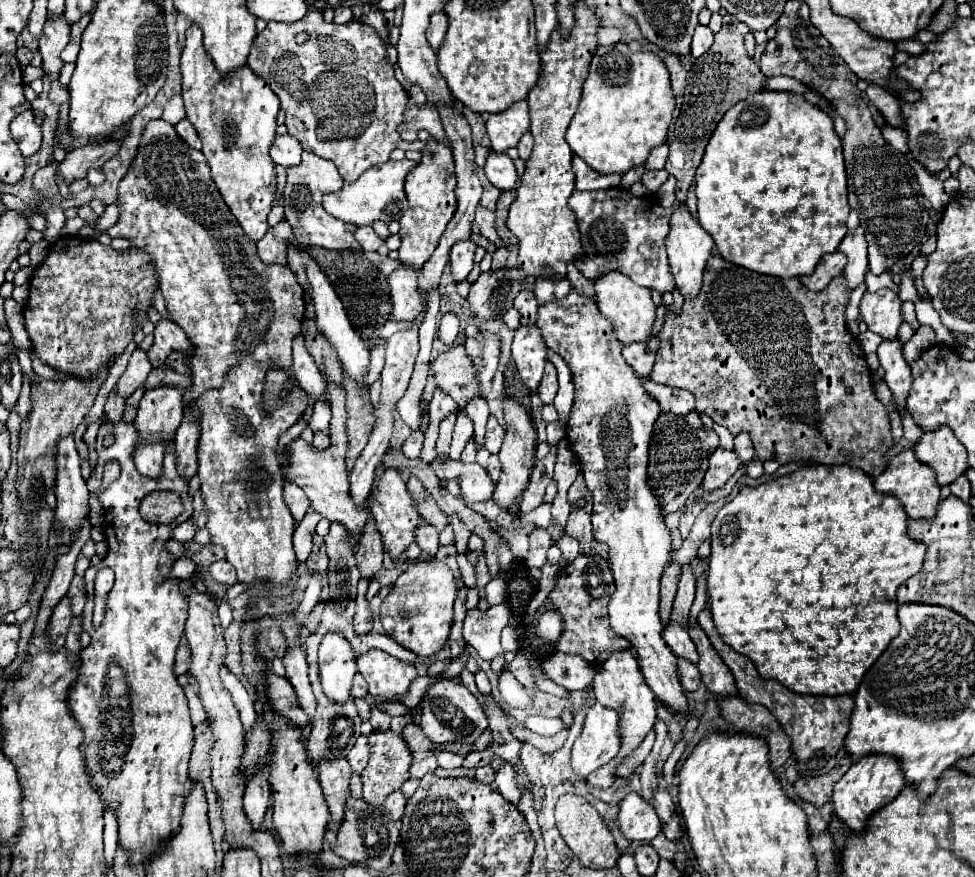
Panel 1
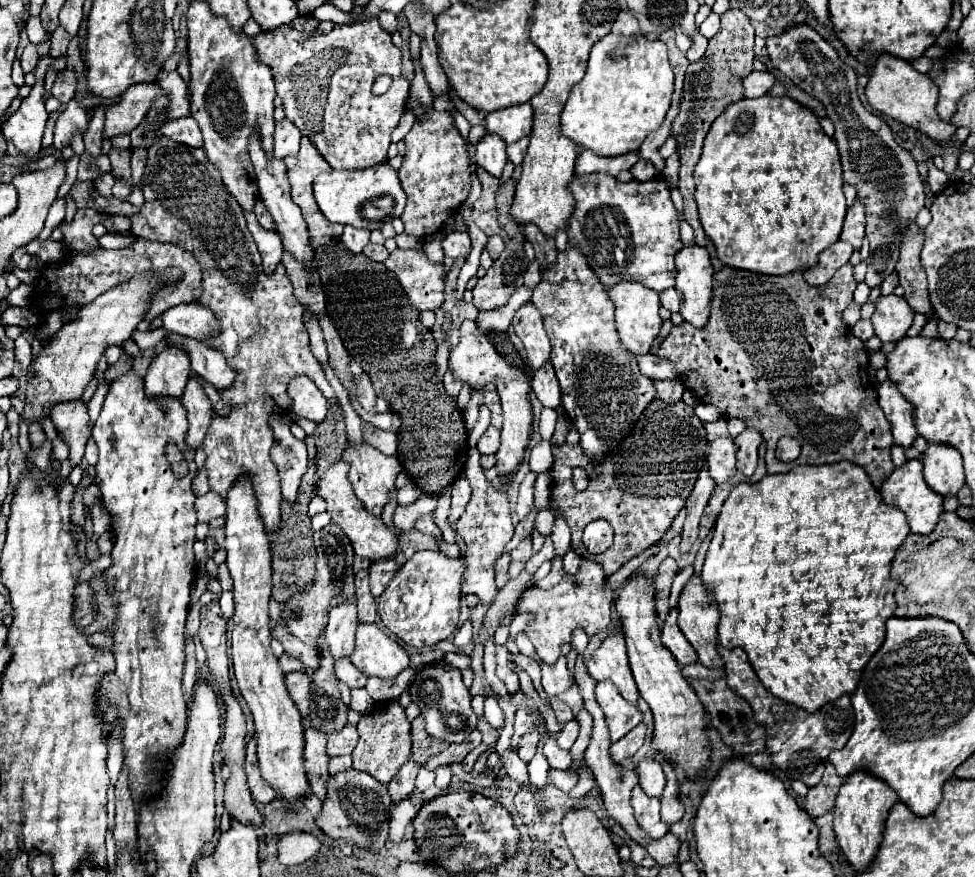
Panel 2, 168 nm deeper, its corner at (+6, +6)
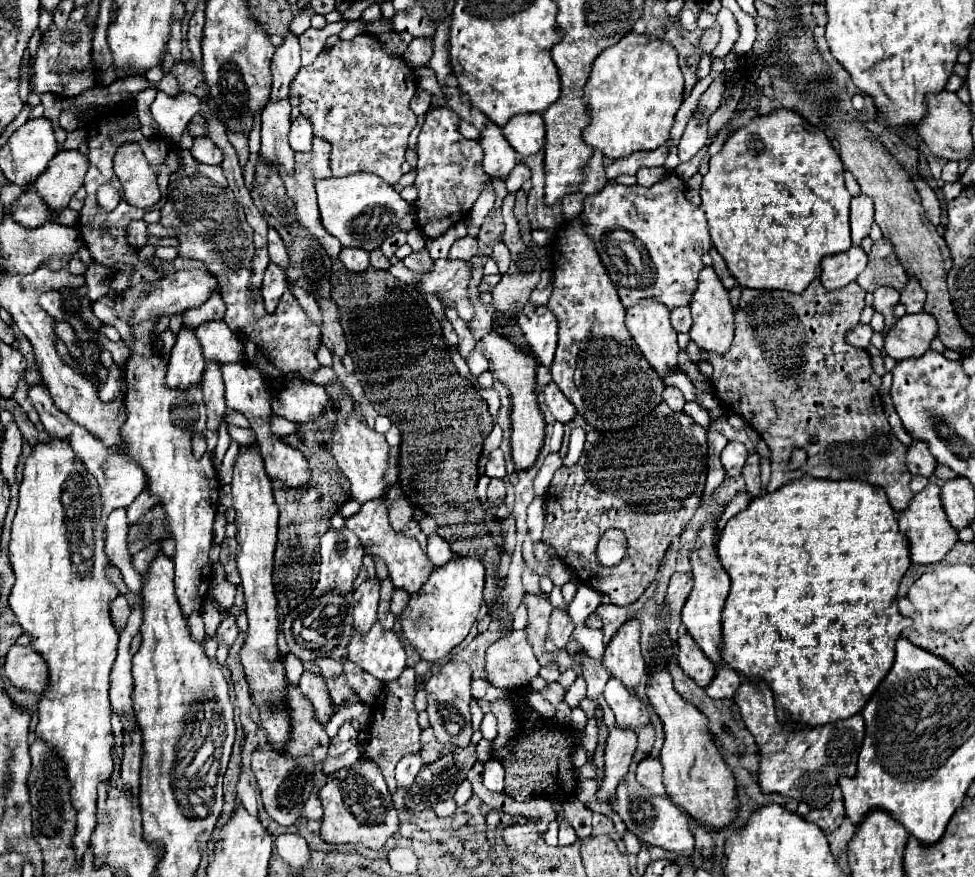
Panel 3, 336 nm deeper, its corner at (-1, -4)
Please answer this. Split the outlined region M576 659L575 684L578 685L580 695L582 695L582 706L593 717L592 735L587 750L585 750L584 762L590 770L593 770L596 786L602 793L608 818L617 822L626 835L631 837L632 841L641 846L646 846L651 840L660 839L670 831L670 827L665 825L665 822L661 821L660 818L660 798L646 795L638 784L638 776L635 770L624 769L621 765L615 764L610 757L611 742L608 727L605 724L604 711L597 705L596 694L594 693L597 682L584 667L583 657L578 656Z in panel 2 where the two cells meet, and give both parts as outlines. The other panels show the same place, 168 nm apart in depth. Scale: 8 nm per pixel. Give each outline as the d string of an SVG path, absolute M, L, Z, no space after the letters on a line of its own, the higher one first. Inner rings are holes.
M582 656L576 658L575 663L575 684L580 689L580 695L582 695L582 706L589 714L592 715L593 728L591 740L588 742L587 750L585 750L584 762L587 764L590 770L593 770L596 786L602 793L602 799L604 802L604 808L608 815L608 818L613 819L619 826L625 831L626 835L631 837L632 841L638 843L641 846L646 846L652 840L645 831L639 828L637 820L635 820L634 809L631 806L630 795L633 787L638 785L638 776L635 770L624 769L621 765L615 764L610 757L611 742L609 740L608 727L605 724L604 711L596 702L596 694L594 693L597 682L589 675L588 670L584 667L584 660Z
M638 784L633 787L630 802L639 828L652 840L660 839L670 831L670 827L660 818L660 798L646 795Z

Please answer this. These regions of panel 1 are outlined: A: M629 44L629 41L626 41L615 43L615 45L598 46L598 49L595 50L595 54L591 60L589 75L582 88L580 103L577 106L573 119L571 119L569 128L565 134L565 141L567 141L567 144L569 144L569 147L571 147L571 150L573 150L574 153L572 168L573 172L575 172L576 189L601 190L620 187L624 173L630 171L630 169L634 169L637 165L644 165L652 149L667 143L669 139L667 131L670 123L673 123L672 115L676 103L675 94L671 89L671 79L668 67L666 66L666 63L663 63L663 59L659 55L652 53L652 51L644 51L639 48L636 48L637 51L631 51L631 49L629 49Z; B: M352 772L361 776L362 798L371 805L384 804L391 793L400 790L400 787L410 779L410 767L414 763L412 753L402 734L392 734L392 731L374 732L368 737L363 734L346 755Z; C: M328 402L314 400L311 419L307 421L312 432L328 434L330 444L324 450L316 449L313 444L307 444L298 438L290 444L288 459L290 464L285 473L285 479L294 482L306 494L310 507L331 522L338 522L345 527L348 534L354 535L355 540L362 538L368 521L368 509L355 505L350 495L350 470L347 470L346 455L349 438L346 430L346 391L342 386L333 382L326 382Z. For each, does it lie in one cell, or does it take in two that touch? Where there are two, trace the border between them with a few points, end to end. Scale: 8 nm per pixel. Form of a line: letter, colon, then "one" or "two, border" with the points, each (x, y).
A: two, border (574, 155), (580, 156), (599, 172), (618, 172), (623, 174)
B: two, border (368, 737), (368, 758), (363, 770), (359, 773)
C: two, border (328, 401), (331, 411), (328, 433)

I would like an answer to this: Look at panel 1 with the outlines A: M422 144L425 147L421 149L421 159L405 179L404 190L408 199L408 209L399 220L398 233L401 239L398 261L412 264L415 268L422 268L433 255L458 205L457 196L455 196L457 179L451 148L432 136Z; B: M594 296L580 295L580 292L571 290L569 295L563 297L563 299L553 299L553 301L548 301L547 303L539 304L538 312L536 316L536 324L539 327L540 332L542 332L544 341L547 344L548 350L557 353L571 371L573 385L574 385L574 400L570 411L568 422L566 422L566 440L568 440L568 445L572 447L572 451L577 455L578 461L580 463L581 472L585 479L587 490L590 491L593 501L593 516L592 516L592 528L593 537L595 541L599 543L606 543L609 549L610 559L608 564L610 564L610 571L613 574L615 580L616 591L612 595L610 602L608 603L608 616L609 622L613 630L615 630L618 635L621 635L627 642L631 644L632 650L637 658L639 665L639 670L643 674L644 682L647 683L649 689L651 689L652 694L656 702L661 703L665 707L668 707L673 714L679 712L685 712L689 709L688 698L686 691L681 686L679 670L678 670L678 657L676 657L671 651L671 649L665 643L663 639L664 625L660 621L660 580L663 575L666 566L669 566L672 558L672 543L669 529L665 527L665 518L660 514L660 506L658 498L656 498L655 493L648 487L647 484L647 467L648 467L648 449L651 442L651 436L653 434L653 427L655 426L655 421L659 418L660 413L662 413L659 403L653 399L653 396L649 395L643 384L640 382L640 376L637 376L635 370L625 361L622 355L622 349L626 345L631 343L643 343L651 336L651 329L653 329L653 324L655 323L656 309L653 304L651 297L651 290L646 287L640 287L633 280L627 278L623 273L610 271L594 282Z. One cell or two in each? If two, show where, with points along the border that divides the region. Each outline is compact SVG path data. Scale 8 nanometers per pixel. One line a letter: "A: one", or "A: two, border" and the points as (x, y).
A: one
B: two, border (594, 296), (598, 310), (614, 325), (614, 333), (623, 346)

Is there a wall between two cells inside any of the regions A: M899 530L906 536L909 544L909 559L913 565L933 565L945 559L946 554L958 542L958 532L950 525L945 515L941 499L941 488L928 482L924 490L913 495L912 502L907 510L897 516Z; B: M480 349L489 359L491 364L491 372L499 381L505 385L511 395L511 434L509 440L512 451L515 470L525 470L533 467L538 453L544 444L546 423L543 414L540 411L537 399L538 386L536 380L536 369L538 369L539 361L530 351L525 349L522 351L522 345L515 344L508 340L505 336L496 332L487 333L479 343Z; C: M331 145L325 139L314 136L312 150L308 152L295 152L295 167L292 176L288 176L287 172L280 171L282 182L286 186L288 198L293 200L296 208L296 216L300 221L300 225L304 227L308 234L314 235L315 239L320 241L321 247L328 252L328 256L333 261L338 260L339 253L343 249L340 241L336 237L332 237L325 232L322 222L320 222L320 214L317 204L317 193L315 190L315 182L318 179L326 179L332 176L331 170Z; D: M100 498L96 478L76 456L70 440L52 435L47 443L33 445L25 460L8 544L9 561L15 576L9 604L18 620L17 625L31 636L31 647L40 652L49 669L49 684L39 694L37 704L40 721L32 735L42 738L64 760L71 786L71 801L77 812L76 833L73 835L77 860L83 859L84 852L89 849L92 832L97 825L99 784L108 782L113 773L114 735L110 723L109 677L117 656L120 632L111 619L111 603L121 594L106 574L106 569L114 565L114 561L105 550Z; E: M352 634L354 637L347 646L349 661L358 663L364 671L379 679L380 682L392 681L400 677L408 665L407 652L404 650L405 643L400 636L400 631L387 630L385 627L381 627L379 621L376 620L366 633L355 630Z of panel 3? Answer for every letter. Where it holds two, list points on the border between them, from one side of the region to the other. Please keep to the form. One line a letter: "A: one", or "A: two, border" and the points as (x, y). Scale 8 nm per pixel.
A: one
B: one
C: one
D: one
E: one

